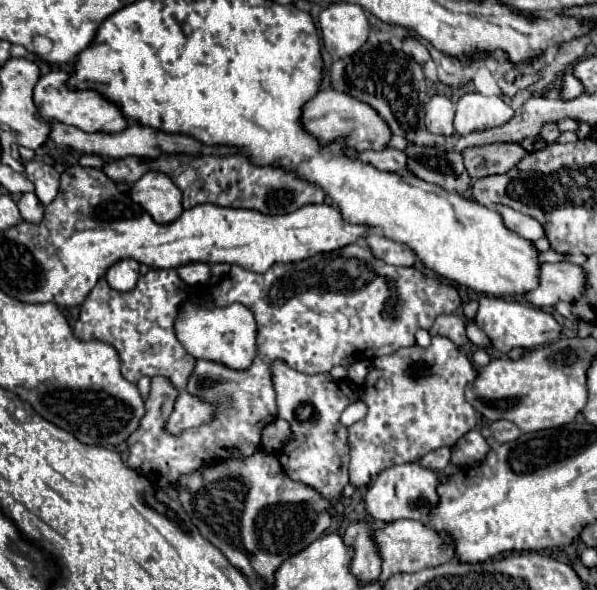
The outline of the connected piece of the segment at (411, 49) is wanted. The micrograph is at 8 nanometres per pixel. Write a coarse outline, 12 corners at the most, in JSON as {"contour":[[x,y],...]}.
{"contour":[[404,39],[402,51],[416,63],[430,61],[428,49],[412,39]]}

